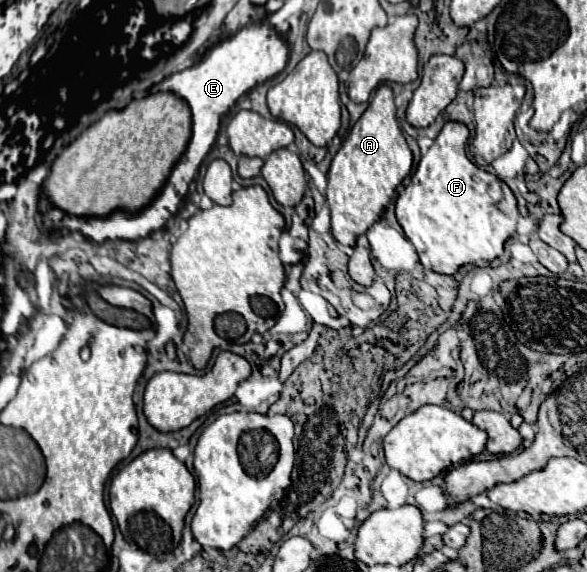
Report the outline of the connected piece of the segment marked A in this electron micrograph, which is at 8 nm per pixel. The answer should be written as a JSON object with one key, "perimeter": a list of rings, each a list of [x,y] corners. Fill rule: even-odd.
{"perimeter":[[[381,85],[331,161],[325,197],[329,201],[331,233],[342,245],[354,247],[357,238],[381,219],[397,185],[411,171],[413,155],[399,129],[395,111],[391,87]]]}

